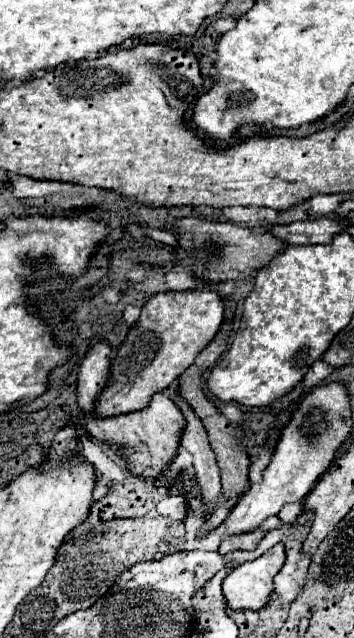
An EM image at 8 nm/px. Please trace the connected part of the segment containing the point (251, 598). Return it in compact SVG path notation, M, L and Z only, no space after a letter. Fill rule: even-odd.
M276 544L260 558L236 566L222 582L228 608L260 610L272 594L272 578L282 568L284 558L284 544Z

